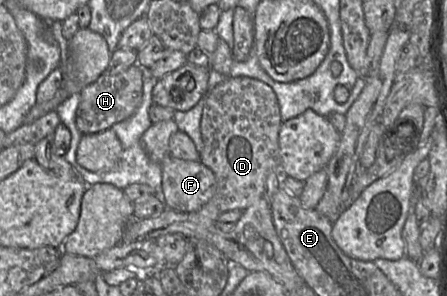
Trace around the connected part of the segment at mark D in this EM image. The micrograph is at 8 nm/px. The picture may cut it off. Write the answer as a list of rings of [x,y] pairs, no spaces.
[[[225,77],[207,92],[200,125],[203,140],[200,162],[214,173],[217,186],[213,197],[197,211],[199,217],[216,224],[221,213],[243,211],[263,196],[267,175],[280,171],[278,137],[282,123],[276,94],[270,86],[257,79]]]

